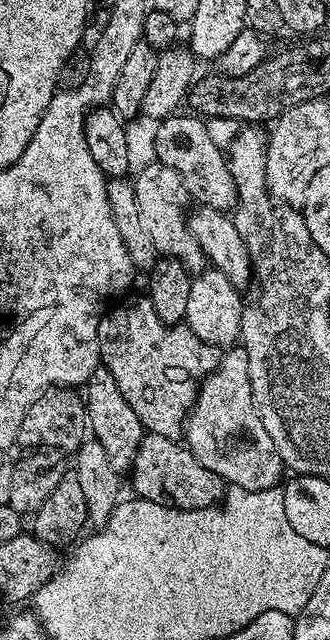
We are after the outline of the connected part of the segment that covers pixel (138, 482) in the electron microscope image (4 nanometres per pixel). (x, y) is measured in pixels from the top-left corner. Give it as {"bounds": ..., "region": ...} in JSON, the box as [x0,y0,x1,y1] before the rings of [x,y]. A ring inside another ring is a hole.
{"bounds":[130,433,226,509],"region":[[[148,433],[138,447],[138,455],[134,459],[130,470],[130,478],[132,477],[132,493],[137,497],[153,501],[154,503],[162,503],[169,505],[175,509],[210,509],[213,508],[223,498],[226,488],[225,482],[220,477],[206,467],[202,467],[202,463],[198,463],[198,459],[194,459],[194,455],[188,450],[187,444],[181,443],[179,440],[171,437],[163,437],[157,433]]]}

